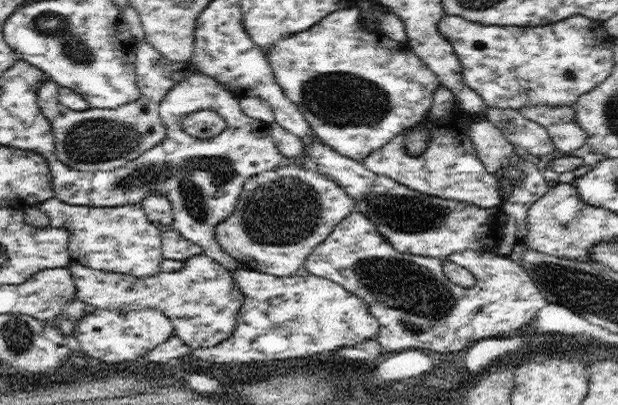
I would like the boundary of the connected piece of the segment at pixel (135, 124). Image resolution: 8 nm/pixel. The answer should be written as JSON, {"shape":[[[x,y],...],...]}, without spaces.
{"shape":[[[146,40],[135,49],[135,75],[141,95],[138,100],[118,109],[88,108],[77,112],[60,106],[58,87],[53,79],[43,79],[37,94],[37,104],[48,119],[55,138],[55,153],[58,160],[74,171],[93,173],[111,171],[126,166],[166,137],[163,120],[158,114],[164,95],[175,85],[197,72],[188,61],[176,62],[165,59]]]}

